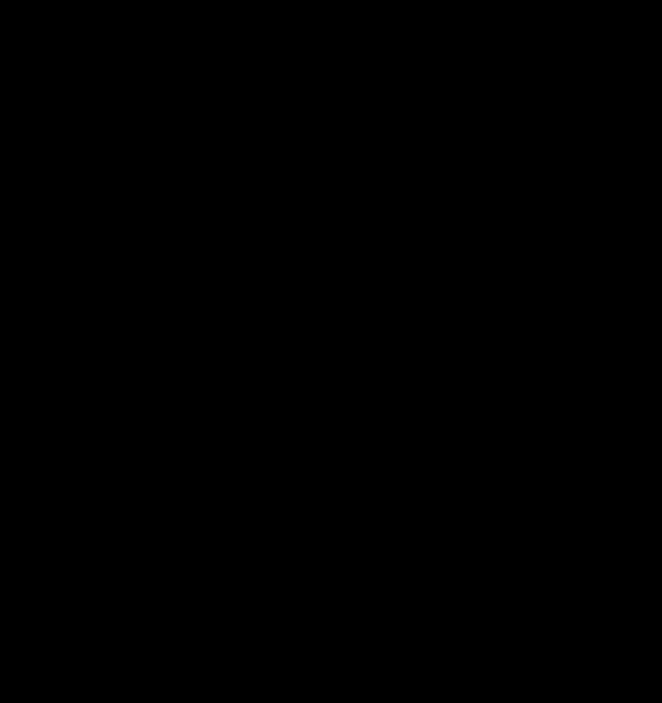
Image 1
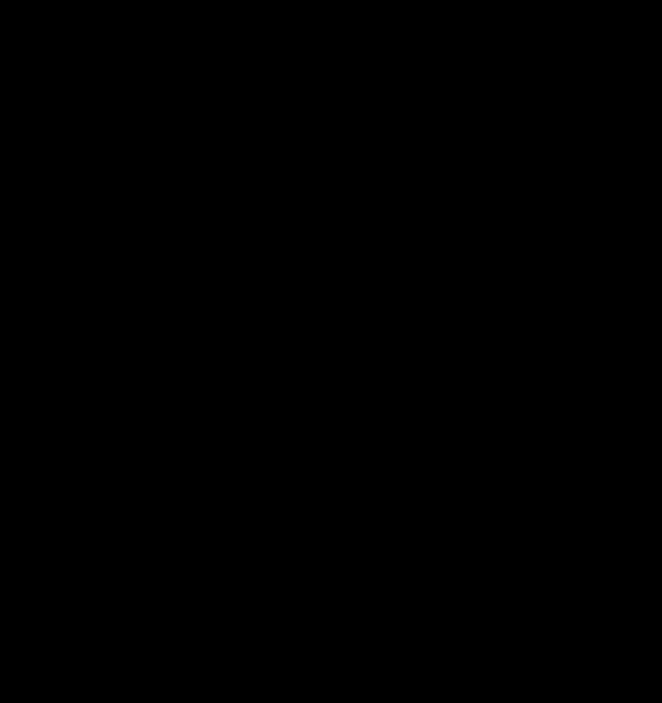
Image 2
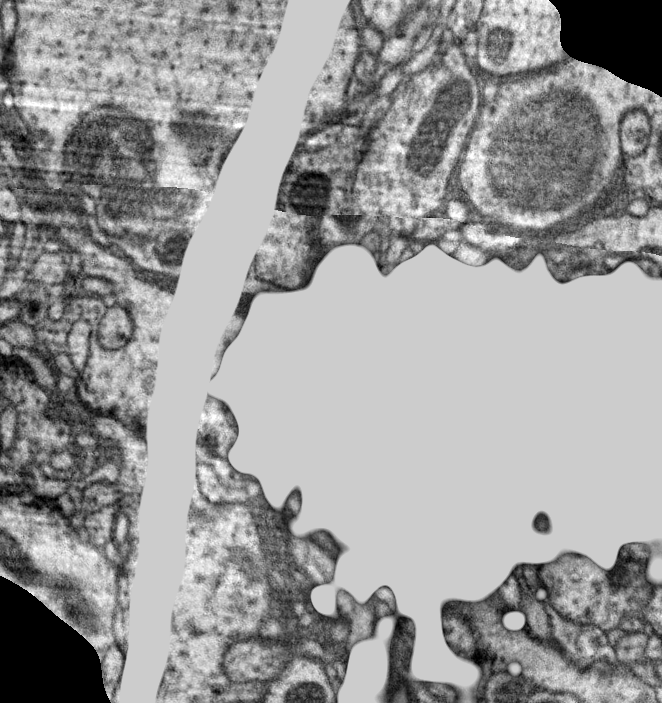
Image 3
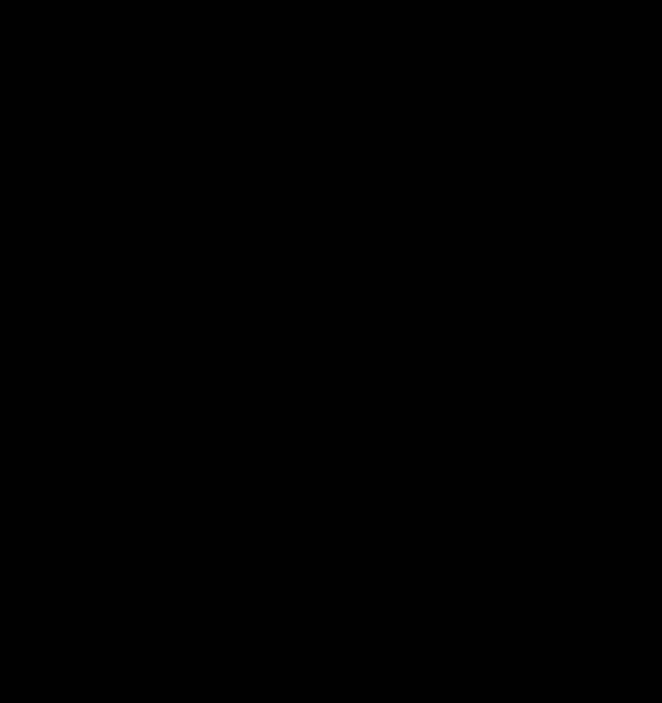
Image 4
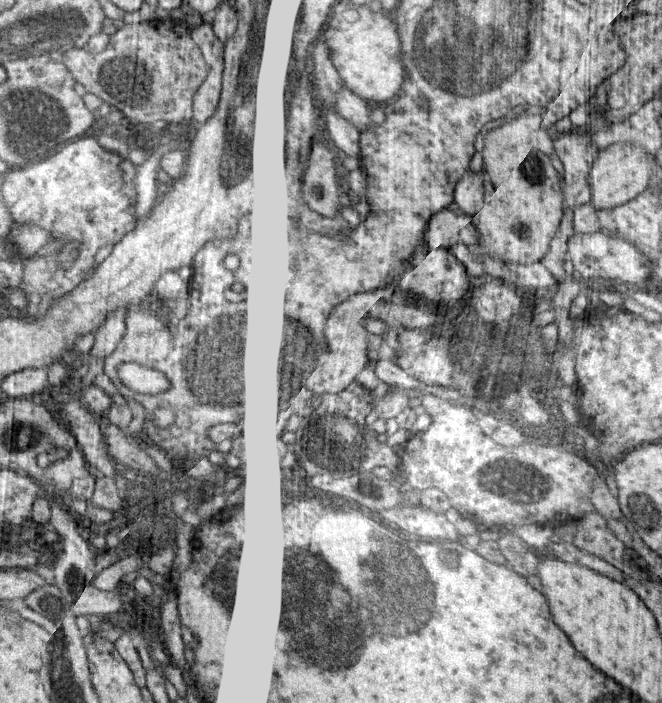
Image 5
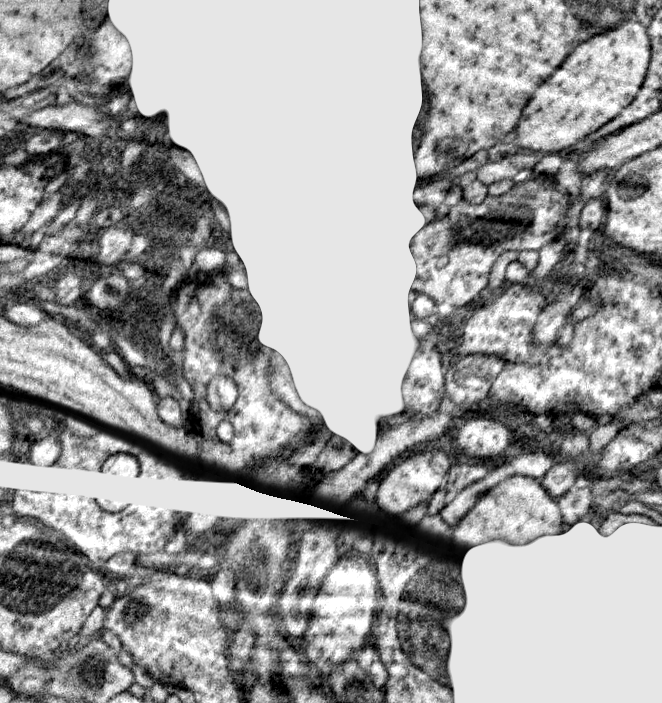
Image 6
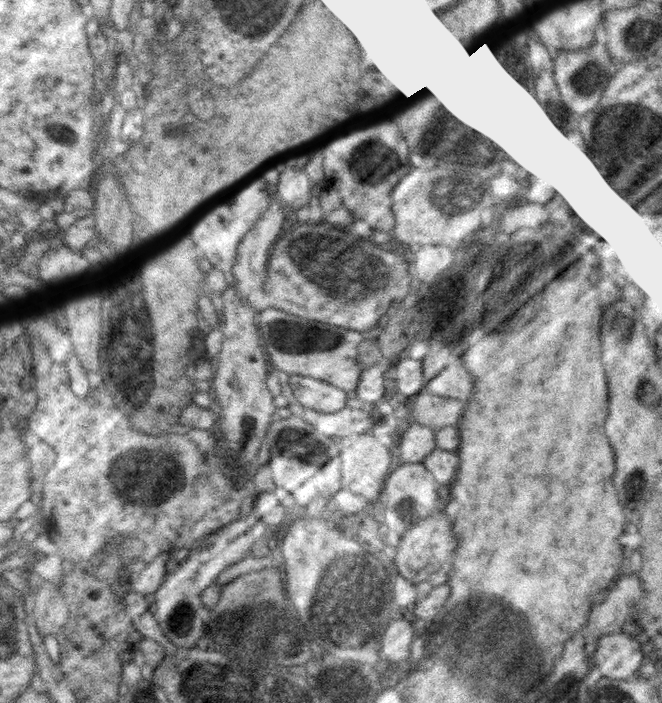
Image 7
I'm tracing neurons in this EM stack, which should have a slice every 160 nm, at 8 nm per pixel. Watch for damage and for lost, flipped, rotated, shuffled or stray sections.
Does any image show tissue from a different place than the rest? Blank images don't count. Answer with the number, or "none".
7

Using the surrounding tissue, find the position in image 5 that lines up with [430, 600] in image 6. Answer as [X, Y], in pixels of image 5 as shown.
[441, 60]

